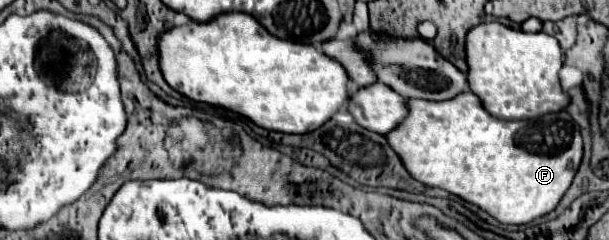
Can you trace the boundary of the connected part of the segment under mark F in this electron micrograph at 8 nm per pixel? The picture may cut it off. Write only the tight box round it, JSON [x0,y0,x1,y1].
[387,90,583,224]

